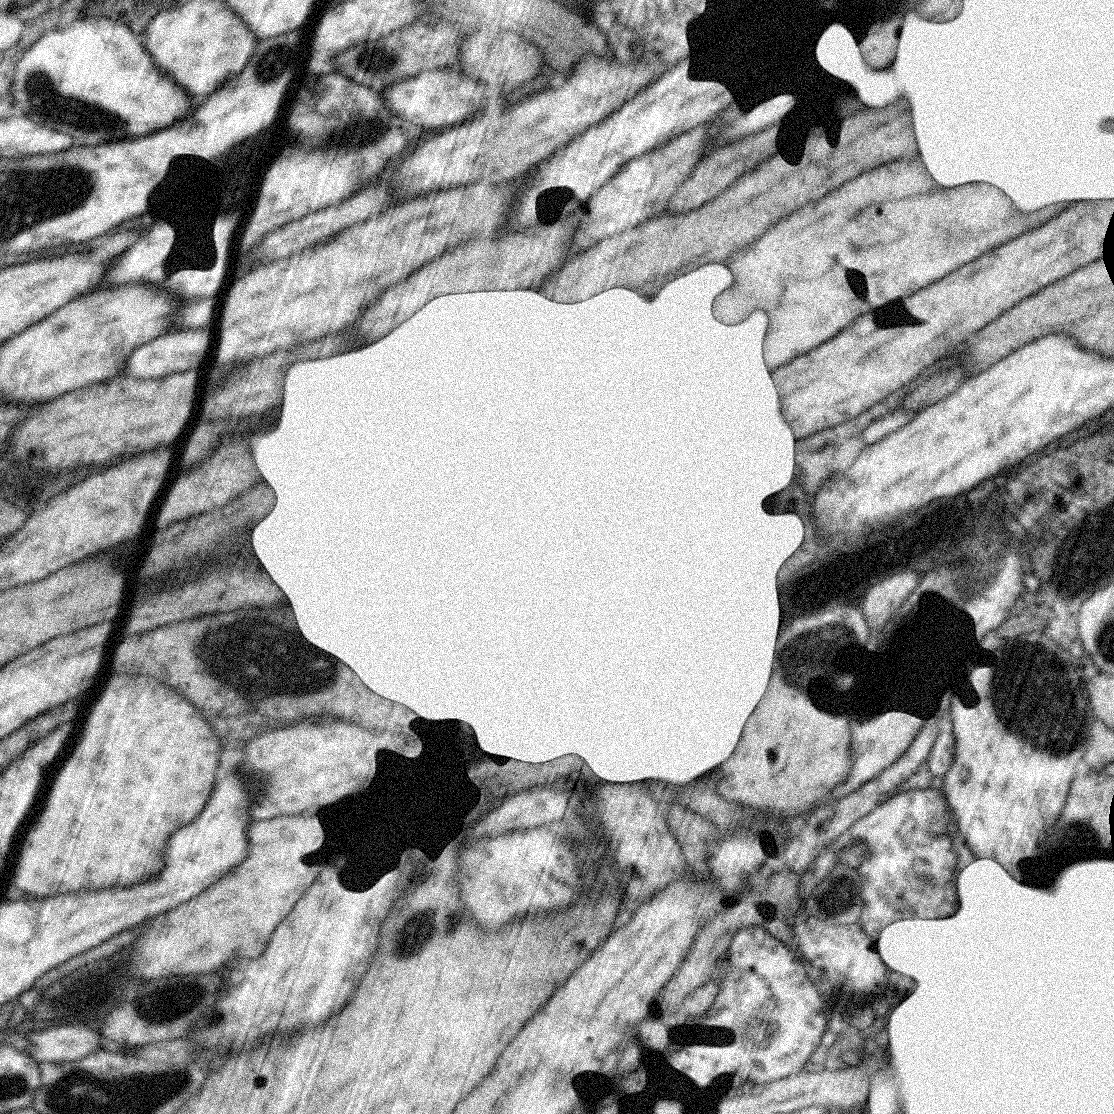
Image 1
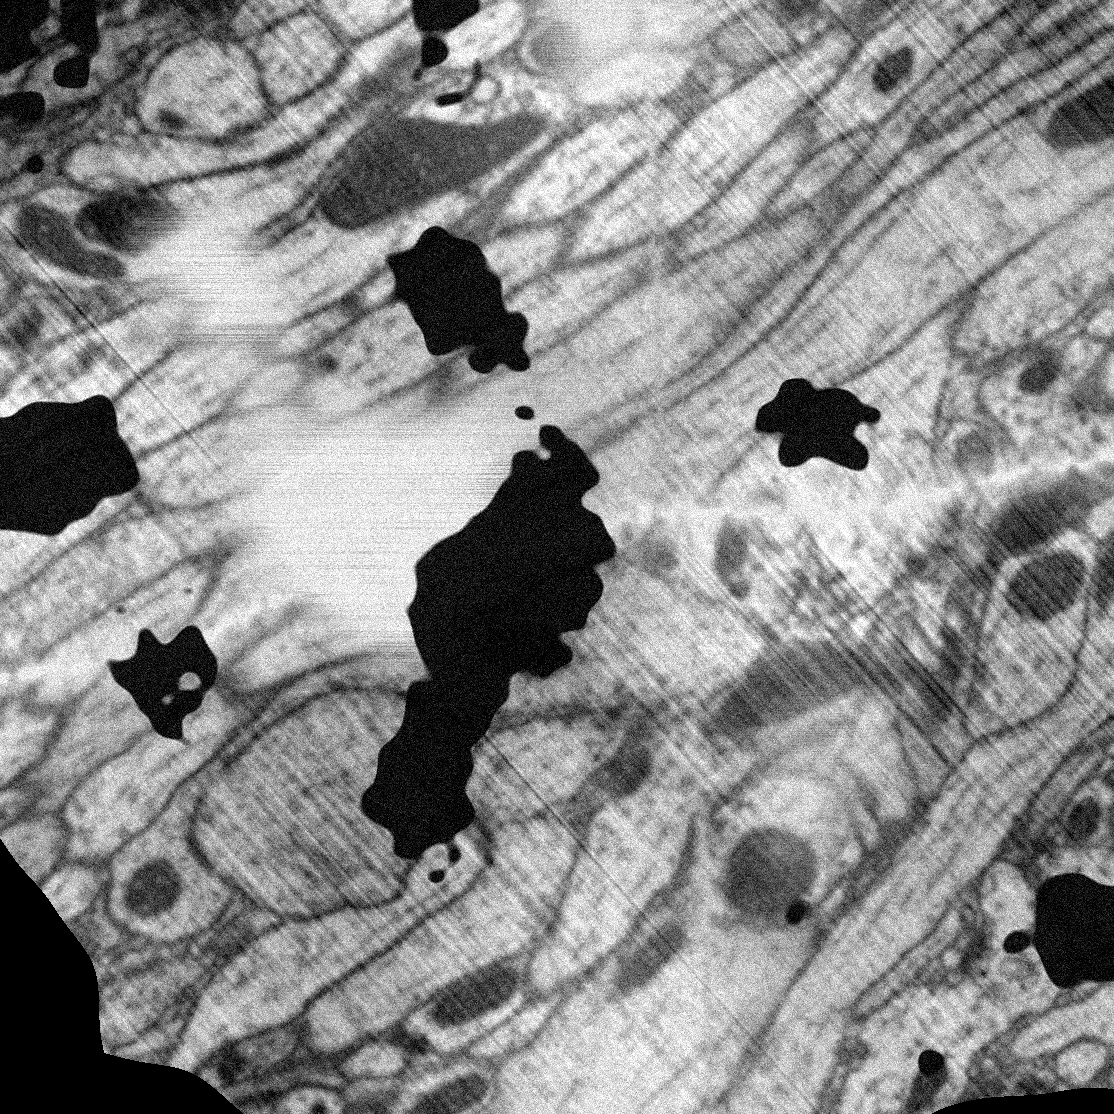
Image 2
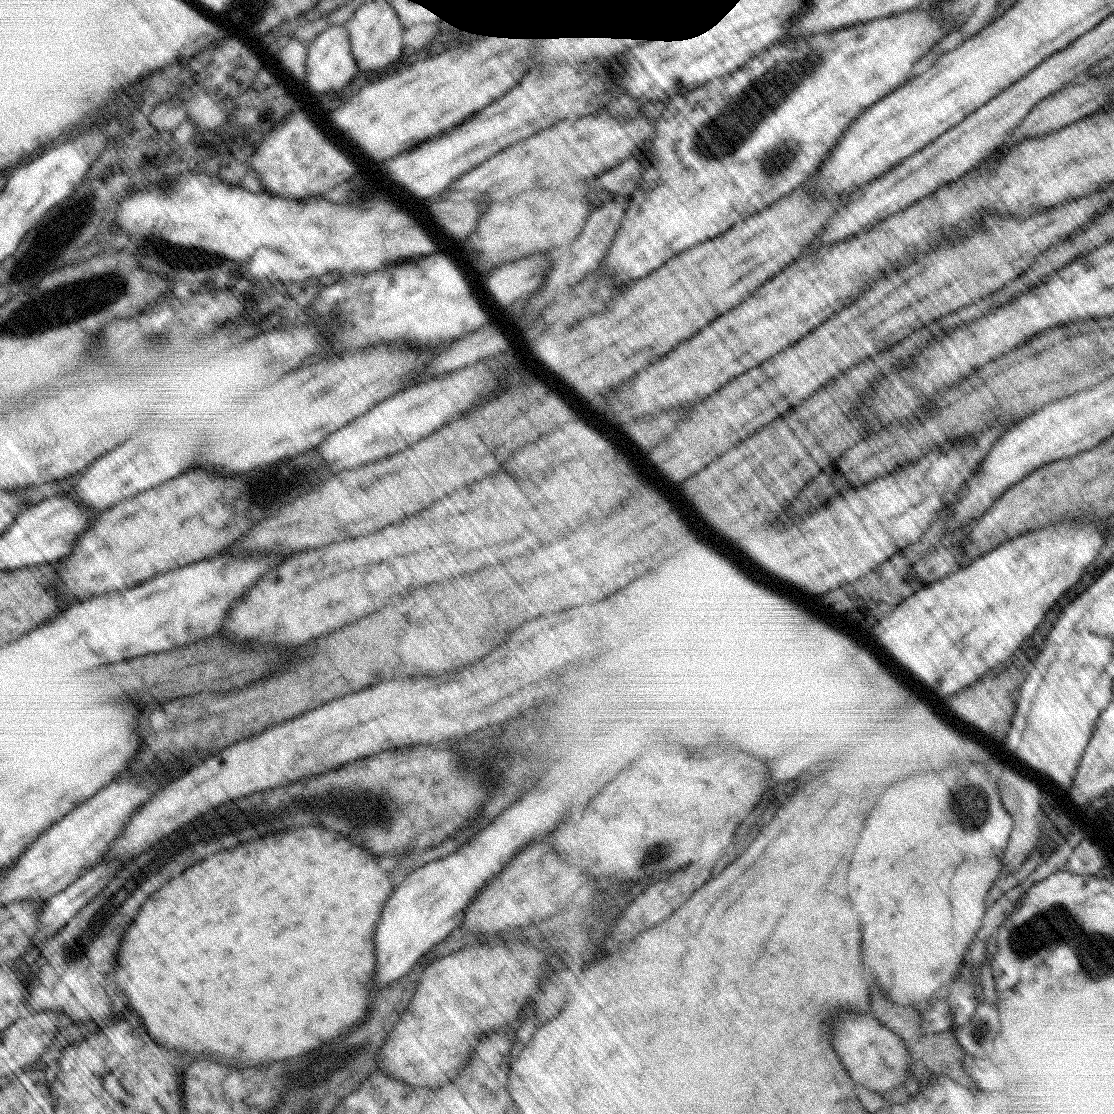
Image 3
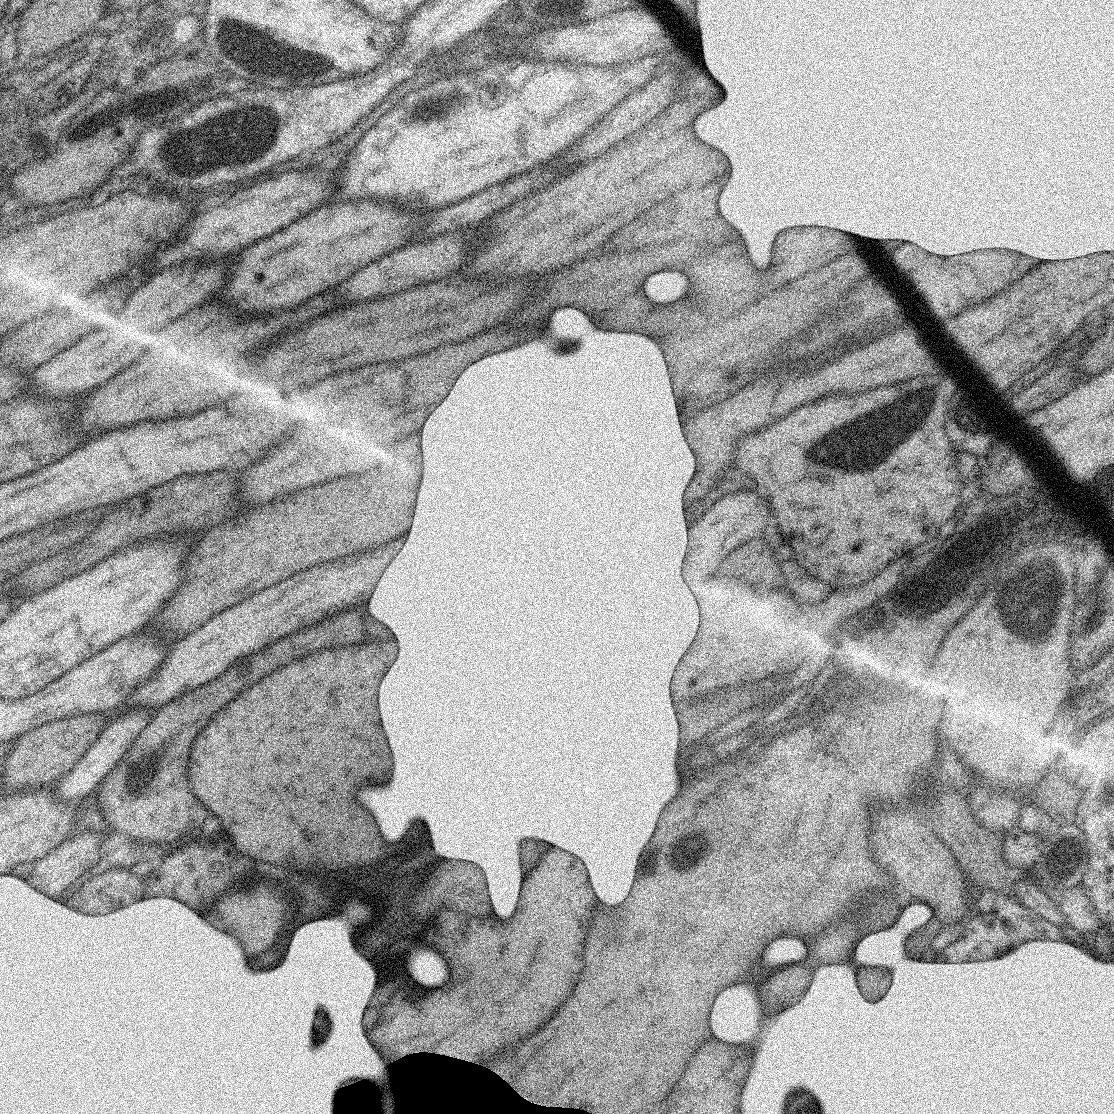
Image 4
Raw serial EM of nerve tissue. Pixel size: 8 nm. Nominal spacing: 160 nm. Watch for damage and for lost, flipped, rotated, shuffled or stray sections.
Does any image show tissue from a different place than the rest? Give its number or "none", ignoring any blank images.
none

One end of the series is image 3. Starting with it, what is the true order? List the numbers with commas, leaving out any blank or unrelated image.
3, 4, 1, 2

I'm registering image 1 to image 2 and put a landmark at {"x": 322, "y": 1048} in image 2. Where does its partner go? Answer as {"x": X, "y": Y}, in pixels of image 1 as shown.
{"x": 33, "y": 1030}

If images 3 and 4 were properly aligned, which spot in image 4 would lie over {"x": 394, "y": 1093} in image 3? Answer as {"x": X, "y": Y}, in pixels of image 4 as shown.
{"x": 481, "y": 907}

